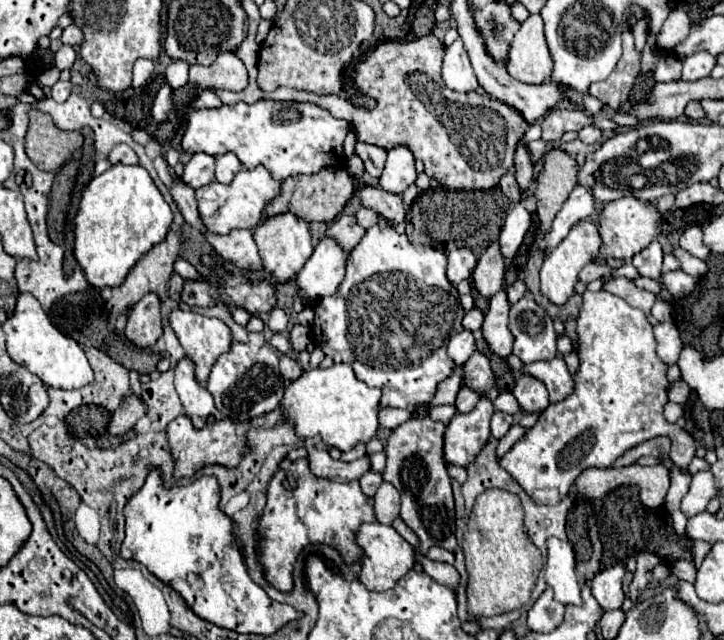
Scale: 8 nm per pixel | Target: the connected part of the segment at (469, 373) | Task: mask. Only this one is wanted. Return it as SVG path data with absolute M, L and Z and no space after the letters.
M475 351L465 363L465 387L477 393L487 393L493 385L495 385L495 375L491 371L489 359L483 353Z

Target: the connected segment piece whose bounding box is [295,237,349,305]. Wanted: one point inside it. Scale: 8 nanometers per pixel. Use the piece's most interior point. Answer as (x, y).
(322, 274)

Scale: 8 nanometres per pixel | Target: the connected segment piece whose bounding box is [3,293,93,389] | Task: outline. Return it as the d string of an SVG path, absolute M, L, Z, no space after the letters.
M21 293L17 297L17 309L5 321L3 329L7 335L9 357L21 367L35 373L45 385L57 389L81 389L93 383L93 369L85 357L83 347L75 339L55 329L55 325L49 321L49 317L45 315L45 311L33 295Z

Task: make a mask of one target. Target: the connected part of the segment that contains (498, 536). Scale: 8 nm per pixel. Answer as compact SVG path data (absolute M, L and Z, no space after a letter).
M487 489L485 493L481 493L477 497L473 507L477 507L477 511L471 511L471 515L469 515L469 525L467 525L467 533L465 533L465 545L463 545L465 565L467 565L467 573L469 573L469 587L467 587L469 613L475 617L493 617L493 615L501 615L501 613L519 609L531 599L531 591L533 591L537 575L543 567L541 553L531 543L529 535L525 531L517 531L517 527L523 527L521 499L503 489Z

